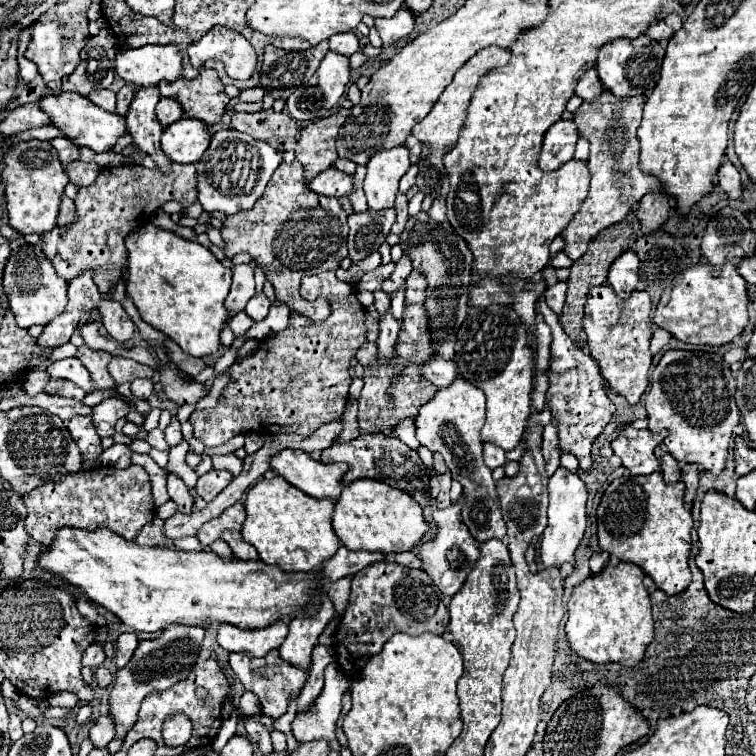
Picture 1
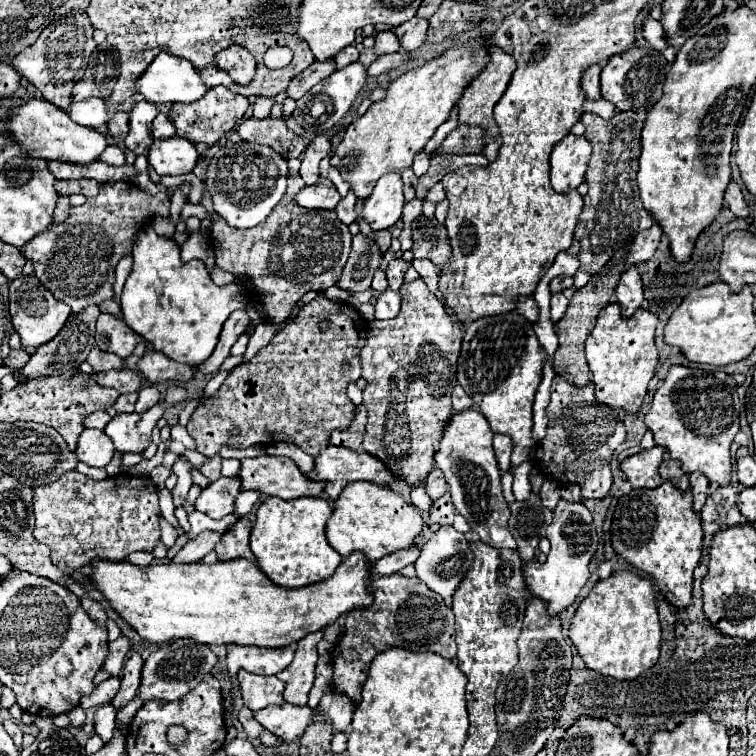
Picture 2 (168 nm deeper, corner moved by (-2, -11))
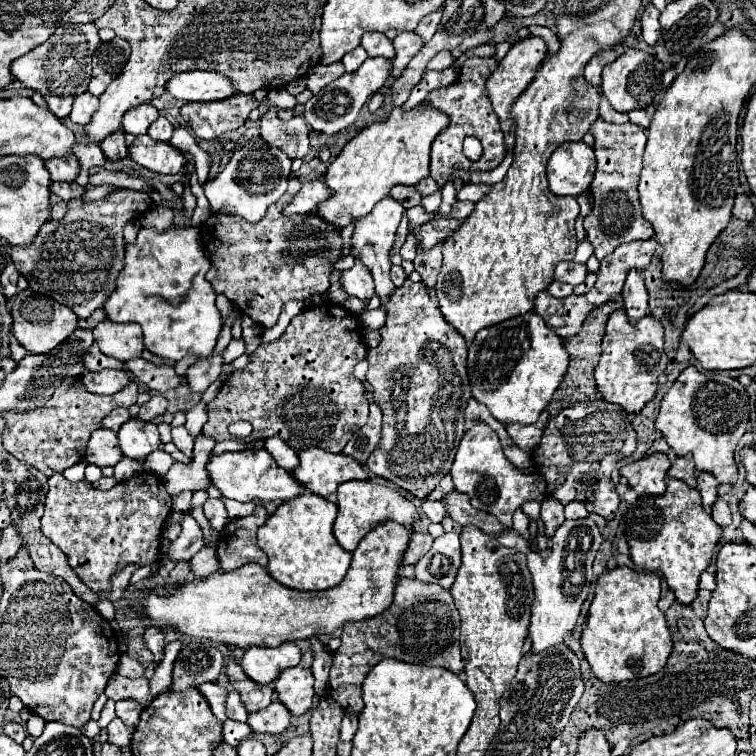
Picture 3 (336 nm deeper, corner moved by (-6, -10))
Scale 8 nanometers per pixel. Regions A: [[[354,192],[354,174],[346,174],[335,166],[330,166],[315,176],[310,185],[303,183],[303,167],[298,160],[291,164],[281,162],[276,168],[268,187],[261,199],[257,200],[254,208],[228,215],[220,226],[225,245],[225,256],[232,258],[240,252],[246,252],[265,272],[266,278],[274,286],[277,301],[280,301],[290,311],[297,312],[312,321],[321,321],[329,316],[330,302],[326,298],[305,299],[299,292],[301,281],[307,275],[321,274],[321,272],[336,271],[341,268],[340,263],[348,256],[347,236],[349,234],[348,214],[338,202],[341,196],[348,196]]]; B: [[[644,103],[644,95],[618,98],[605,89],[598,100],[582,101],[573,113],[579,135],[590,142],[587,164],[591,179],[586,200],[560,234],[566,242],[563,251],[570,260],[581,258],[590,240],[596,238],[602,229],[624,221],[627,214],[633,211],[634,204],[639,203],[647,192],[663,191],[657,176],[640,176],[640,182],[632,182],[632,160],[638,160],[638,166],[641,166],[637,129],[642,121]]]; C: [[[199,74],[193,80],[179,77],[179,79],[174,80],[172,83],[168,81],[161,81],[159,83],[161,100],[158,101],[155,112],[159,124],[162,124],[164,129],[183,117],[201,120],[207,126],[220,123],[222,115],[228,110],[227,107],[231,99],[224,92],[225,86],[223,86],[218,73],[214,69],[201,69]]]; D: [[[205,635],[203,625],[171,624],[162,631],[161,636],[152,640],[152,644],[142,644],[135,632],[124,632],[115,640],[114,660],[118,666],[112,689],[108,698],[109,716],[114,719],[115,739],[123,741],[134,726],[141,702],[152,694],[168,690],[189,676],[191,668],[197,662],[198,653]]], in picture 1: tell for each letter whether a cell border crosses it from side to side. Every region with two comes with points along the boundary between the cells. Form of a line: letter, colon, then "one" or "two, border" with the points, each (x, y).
A: two, border (307, 187), (317, 193), (337, 198)
B: one
C: two, border (161, 97), (173, 97), (185, 116)
D: two, border (138, 643), (128, 661), (118, 669)

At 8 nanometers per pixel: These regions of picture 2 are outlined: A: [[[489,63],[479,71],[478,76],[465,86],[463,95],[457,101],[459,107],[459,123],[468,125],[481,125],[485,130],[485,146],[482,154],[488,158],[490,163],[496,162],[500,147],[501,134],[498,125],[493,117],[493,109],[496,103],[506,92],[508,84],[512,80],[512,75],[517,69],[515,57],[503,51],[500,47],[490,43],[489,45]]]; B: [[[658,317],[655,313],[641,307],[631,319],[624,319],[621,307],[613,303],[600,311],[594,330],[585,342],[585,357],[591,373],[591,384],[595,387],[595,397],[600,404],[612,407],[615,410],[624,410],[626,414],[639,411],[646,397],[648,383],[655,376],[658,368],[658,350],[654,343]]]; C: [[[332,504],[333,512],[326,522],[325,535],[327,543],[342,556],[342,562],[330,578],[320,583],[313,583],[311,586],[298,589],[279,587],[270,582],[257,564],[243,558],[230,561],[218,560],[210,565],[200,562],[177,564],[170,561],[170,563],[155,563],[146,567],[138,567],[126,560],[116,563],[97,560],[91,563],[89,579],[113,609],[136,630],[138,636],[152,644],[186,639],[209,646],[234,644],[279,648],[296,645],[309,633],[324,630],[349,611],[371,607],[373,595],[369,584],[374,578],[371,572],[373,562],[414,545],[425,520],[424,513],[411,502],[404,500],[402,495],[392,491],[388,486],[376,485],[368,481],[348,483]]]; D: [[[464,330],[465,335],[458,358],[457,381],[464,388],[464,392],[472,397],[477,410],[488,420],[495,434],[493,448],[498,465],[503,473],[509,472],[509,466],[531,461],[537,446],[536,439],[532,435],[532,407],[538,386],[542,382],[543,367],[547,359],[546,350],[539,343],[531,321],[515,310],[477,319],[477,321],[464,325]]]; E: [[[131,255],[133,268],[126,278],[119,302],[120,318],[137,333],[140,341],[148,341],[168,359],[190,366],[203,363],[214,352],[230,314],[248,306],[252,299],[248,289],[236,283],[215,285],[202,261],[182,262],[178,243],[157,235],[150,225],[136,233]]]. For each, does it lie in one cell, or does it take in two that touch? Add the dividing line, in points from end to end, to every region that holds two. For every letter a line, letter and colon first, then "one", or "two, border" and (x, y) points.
A: one
B: one
C: two, border (342, 558), (354, 550), (360, 550), (372, 562)
D: two, border (495, 434), (505, 434), (511, 439), (513, 443), (510, 453), (511, 465)
E: one

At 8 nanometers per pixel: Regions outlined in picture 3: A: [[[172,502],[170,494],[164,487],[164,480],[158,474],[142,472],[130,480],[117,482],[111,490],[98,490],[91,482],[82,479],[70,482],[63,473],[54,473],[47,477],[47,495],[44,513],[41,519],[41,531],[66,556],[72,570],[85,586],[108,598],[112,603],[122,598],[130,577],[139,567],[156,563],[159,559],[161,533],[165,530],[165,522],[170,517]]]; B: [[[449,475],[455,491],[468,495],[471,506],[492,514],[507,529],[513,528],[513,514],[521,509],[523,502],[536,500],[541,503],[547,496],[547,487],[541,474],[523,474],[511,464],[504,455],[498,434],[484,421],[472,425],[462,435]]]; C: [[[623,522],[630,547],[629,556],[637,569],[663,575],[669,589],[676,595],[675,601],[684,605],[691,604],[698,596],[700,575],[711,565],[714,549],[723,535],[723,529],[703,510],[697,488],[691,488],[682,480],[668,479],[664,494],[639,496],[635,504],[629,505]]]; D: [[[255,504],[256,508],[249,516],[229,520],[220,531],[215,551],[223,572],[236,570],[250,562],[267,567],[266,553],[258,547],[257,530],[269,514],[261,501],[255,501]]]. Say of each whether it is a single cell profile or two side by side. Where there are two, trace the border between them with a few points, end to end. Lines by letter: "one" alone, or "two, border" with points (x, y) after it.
A: two, border (139, 566), (135, 562), (131, 562), (116, 571), (108, 580), (107, 596)
B: one
C: one
D: one

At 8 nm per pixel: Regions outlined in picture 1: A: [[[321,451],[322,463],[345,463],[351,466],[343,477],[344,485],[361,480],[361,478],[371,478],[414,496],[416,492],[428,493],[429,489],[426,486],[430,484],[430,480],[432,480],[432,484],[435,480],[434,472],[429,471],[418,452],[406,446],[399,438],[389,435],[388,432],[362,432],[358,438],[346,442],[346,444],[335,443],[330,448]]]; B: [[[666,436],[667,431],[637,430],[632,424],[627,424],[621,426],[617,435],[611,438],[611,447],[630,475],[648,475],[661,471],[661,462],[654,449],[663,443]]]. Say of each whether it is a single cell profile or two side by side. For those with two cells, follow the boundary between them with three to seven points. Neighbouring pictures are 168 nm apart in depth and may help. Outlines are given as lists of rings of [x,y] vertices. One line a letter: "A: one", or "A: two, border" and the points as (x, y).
A: one
B: one

